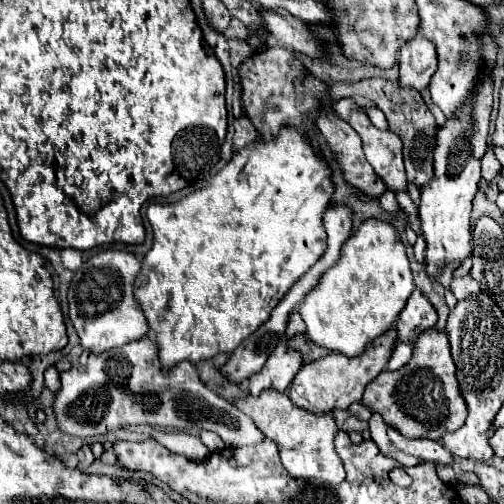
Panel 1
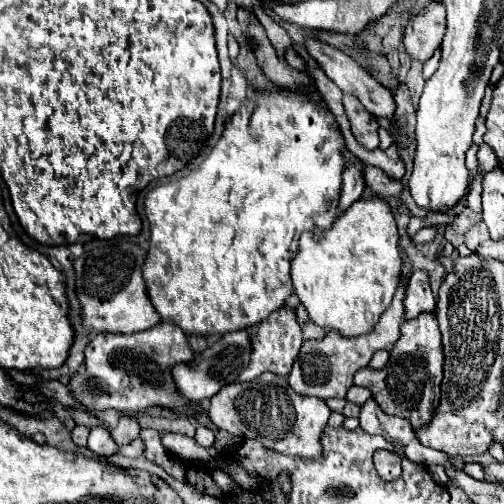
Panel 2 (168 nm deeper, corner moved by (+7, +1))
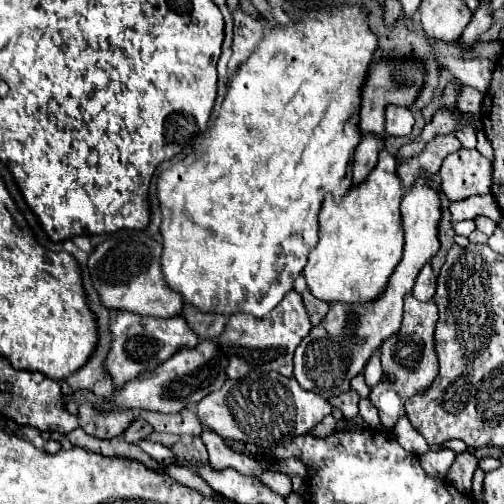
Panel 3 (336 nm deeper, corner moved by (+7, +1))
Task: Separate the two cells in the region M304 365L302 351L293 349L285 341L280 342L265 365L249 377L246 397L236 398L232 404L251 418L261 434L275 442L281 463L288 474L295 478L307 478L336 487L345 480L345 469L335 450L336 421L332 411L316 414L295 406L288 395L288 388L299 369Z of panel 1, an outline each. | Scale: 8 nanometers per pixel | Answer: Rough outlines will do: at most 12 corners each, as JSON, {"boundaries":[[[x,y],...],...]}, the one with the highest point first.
{"boundaries":[[[280,342],[249,377],[248,394],[287,391],[302,351]],[[287,391],[232,404],[275,442],[288,474],[336,487],[345,469],[332,411]]]}

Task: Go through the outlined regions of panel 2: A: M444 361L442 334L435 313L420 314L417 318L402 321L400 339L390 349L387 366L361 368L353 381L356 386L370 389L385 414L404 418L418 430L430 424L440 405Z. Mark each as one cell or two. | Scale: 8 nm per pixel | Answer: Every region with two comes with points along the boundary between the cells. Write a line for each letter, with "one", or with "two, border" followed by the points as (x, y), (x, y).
A: one

